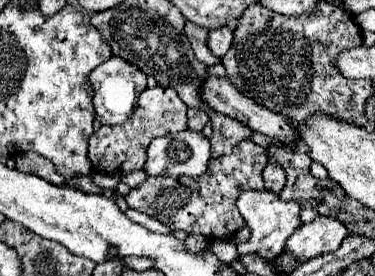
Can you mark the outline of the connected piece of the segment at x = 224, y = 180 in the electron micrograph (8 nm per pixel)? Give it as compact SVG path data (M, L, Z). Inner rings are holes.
M245 140L237 144L231 154L213 158L201 178L175 180L167 176L149 176L141 186L131 188L125 200L133 210L149 214L169 228L185 230L189 234L203 234L211 240L231 236L245 226L235 200L245 190L263 190L263 168L267 162L267 150L251 140Z

